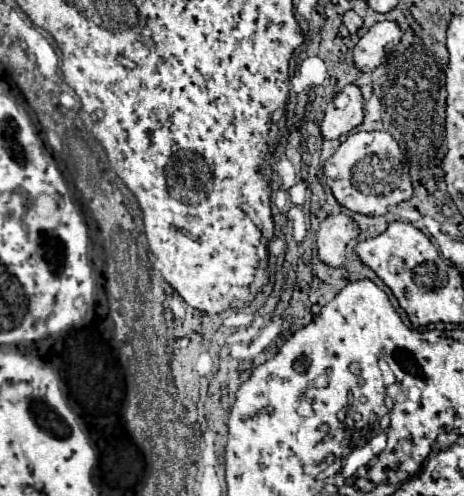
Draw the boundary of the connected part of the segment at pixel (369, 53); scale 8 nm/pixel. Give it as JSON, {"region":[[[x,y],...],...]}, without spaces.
{"region":[[[384,20],[374,24],[354,46],[354,62],[362,72],[370,72],[386,62],[388,46],[398,44],[402,30],[396,22]]]}

